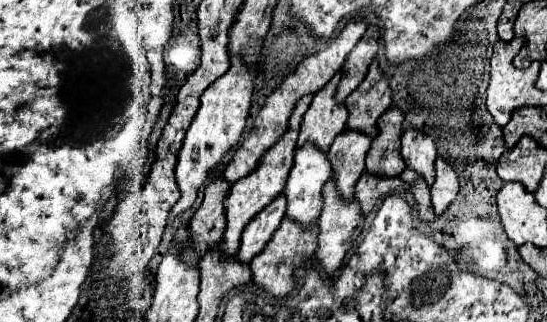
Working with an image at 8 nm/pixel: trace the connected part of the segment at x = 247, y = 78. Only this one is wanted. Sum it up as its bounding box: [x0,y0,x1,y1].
[169,59,255,221]

